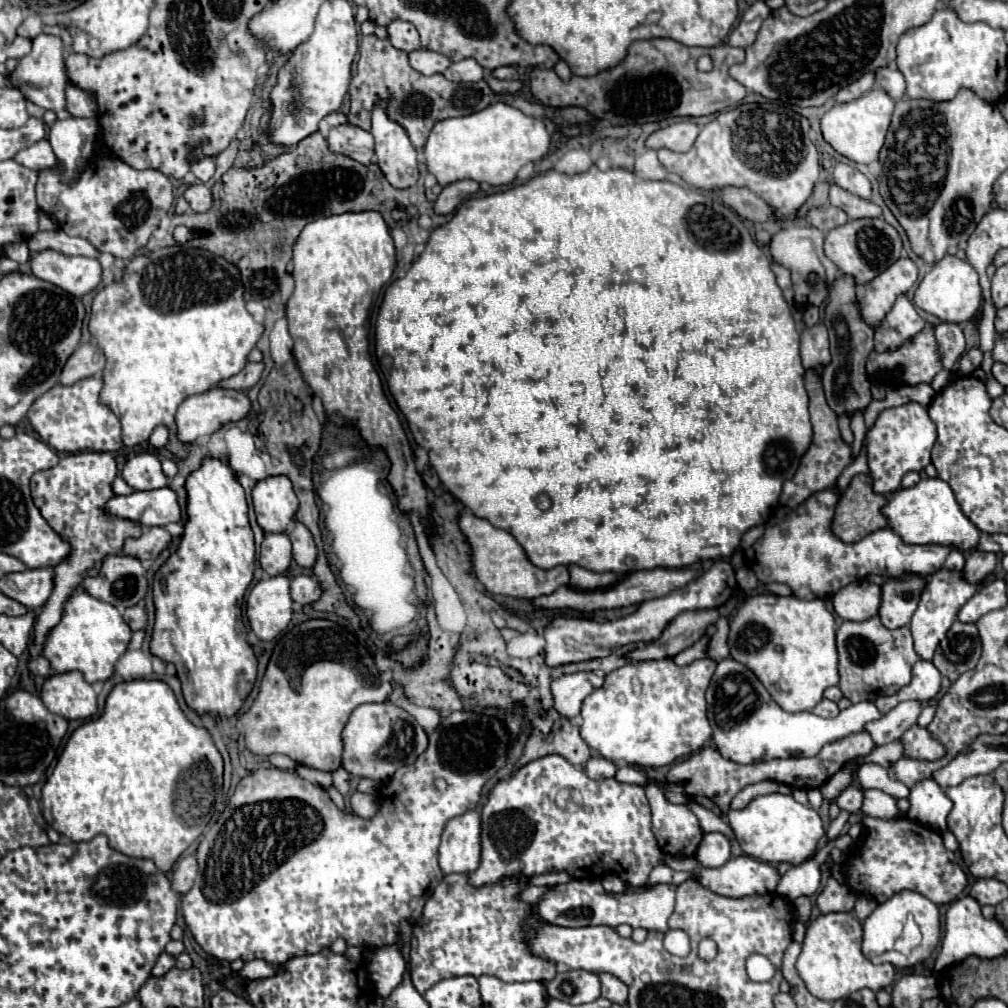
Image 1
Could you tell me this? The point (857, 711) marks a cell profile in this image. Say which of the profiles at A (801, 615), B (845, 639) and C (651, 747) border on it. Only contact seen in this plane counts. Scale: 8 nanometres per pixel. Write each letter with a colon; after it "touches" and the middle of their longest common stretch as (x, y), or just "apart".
A: touches (765, 687)
B: touches (863, 700)
C: touches (706, 703)

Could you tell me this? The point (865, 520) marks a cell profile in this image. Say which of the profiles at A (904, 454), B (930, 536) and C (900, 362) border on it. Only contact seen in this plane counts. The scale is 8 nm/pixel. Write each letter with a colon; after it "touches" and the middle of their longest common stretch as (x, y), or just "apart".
A: touches (873, 488)
B: touches (882, 513)
C: apart

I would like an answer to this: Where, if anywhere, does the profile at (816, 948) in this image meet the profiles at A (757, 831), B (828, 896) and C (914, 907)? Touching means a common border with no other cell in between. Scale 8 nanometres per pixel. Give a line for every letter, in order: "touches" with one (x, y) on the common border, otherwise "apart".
A: apart
B: touches (836, 911)
C: touches (869, 959)

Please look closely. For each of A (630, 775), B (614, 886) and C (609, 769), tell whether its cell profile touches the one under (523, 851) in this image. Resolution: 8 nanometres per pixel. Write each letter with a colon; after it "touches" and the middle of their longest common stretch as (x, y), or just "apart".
A: touches (627, 782)
B: touches (614, 873)
C: touches (594, 779)

